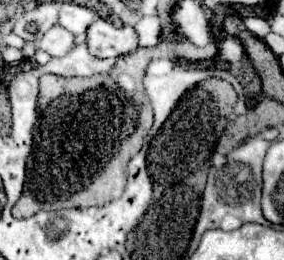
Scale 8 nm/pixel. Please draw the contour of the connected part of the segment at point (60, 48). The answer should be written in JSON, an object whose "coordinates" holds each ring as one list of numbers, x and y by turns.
{"coordinates":[[61,25,51,27,51,29,43,35,43,39,41,39,41,43,39,43,39,49,47,51,47,53,53,55,53,57,63,57,63,55,67,55,73,47,75,47,75,35,69,33,67,29,63,29]]}

